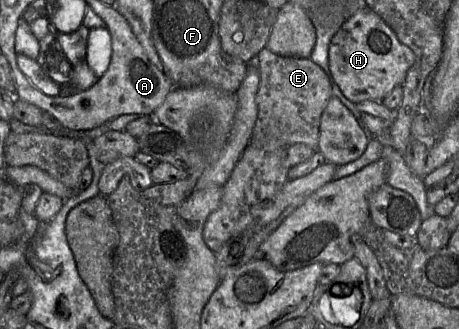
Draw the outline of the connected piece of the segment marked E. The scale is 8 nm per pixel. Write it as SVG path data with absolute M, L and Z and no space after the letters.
M266 46L257 55L257 66L260 83L254 131L223 187L218 208L204 225L203 238L213 252L246 231L289 180L289 169L284 164L285 151L289 146L303 143L317 151L321 115L332 96L330 77L309 57L279 55Z

